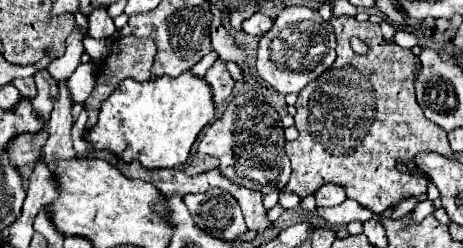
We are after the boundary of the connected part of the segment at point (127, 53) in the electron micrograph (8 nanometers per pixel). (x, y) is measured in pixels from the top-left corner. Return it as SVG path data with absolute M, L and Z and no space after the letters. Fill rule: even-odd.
M126 36L126 38L116 40L116 48L112 48L112 52L108 54L108 60L106 60L104 66L102 66L102 72L98 72L96 86L94 86L92 94L90 94L90 98L84 102L84 104L86 104L86 110L88 110L88 124L86 124L86 128L94 128L94 126L96 126L100 104L116 90L116 86L118 86L124 78L134 78L134 80L144 82L144 80L148 80L148 78L152 76L152 74L150 74L150 68L152 68L154 56L156 56L156 44L152 44L152 40L148 40L148 38Z

